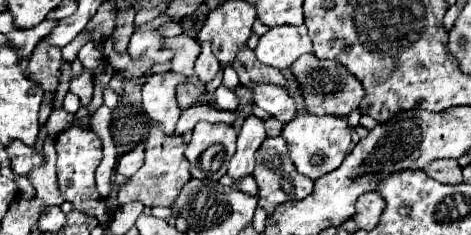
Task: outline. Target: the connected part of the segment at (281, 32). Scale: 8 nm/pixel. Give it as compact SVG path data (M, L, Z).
M306 25L270 27L254 49L260 63L276 69L288 69L302 53L308 51L312 51L312 41Z

